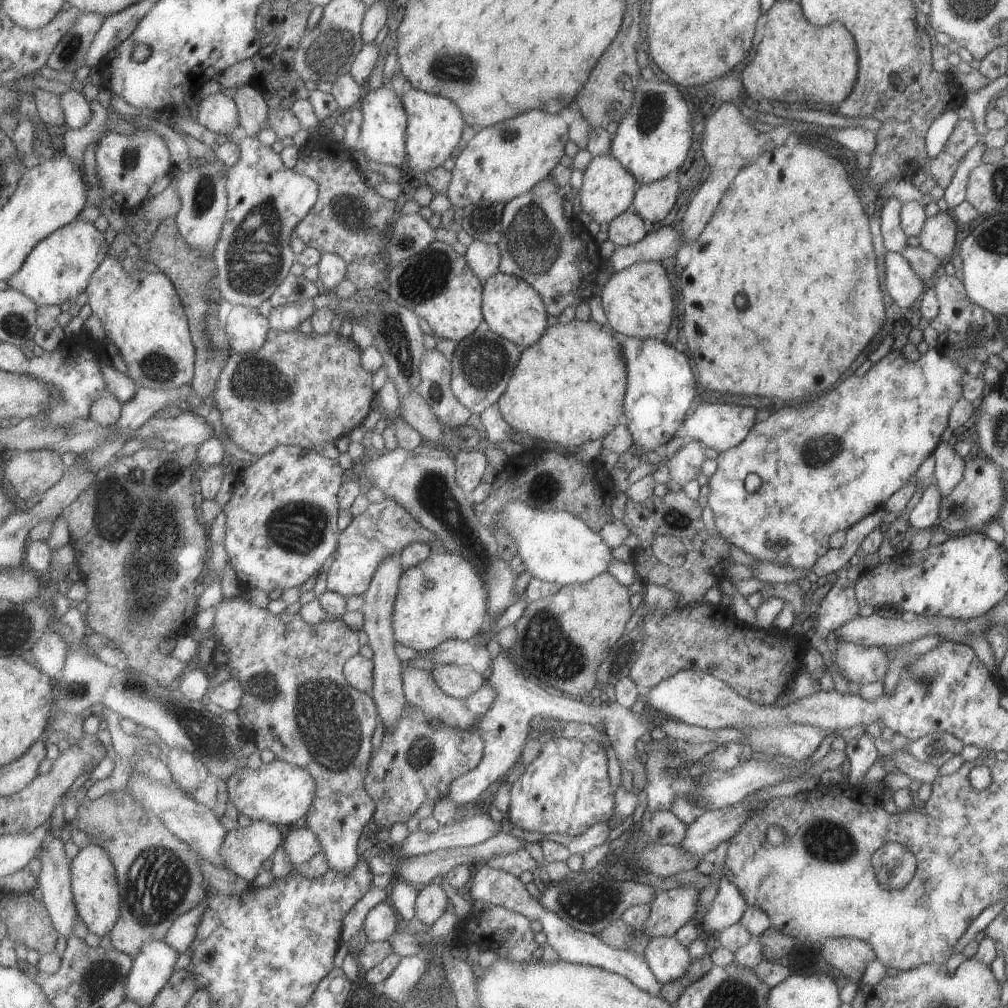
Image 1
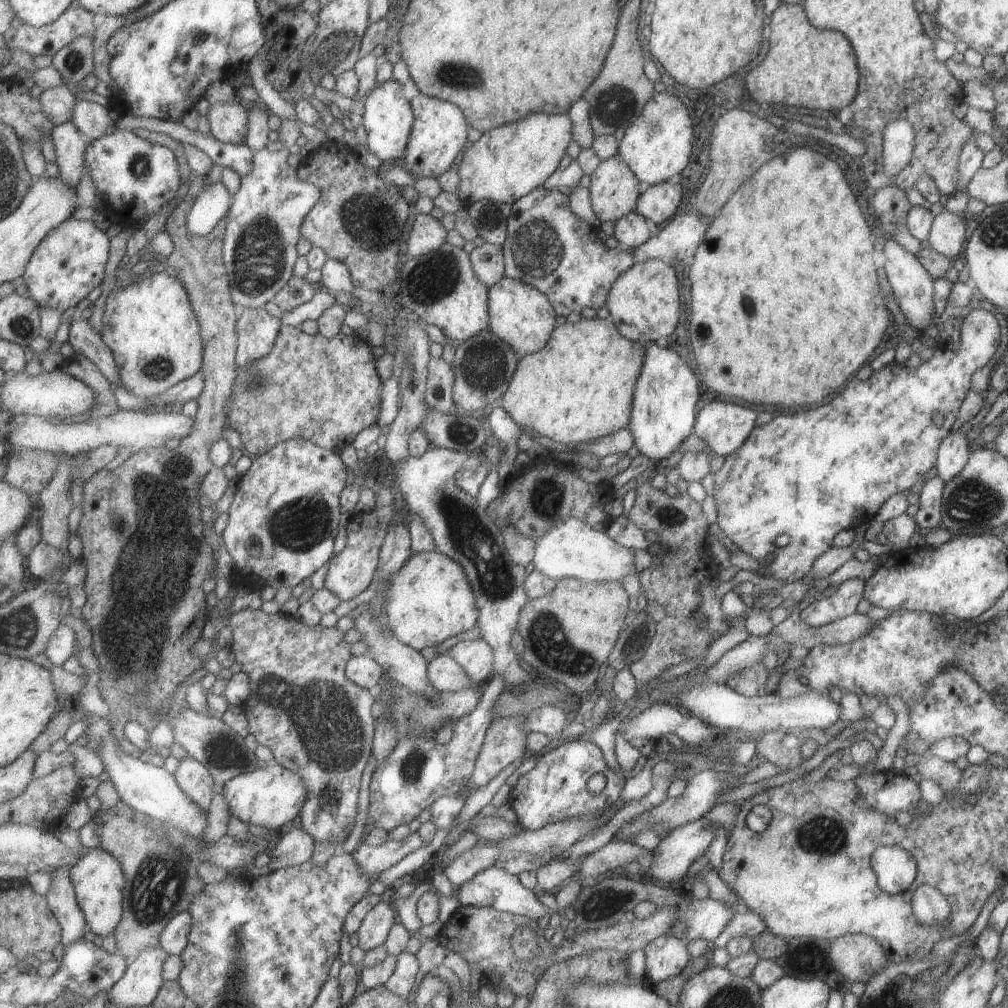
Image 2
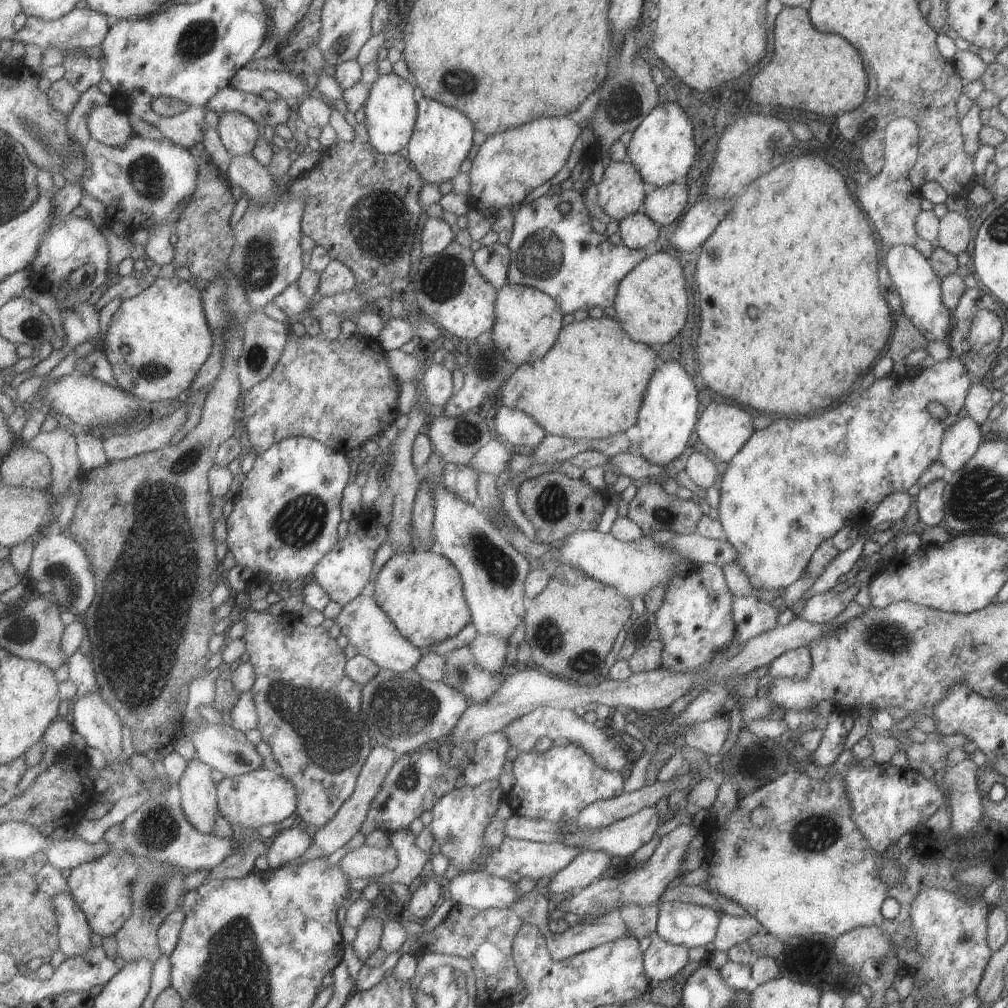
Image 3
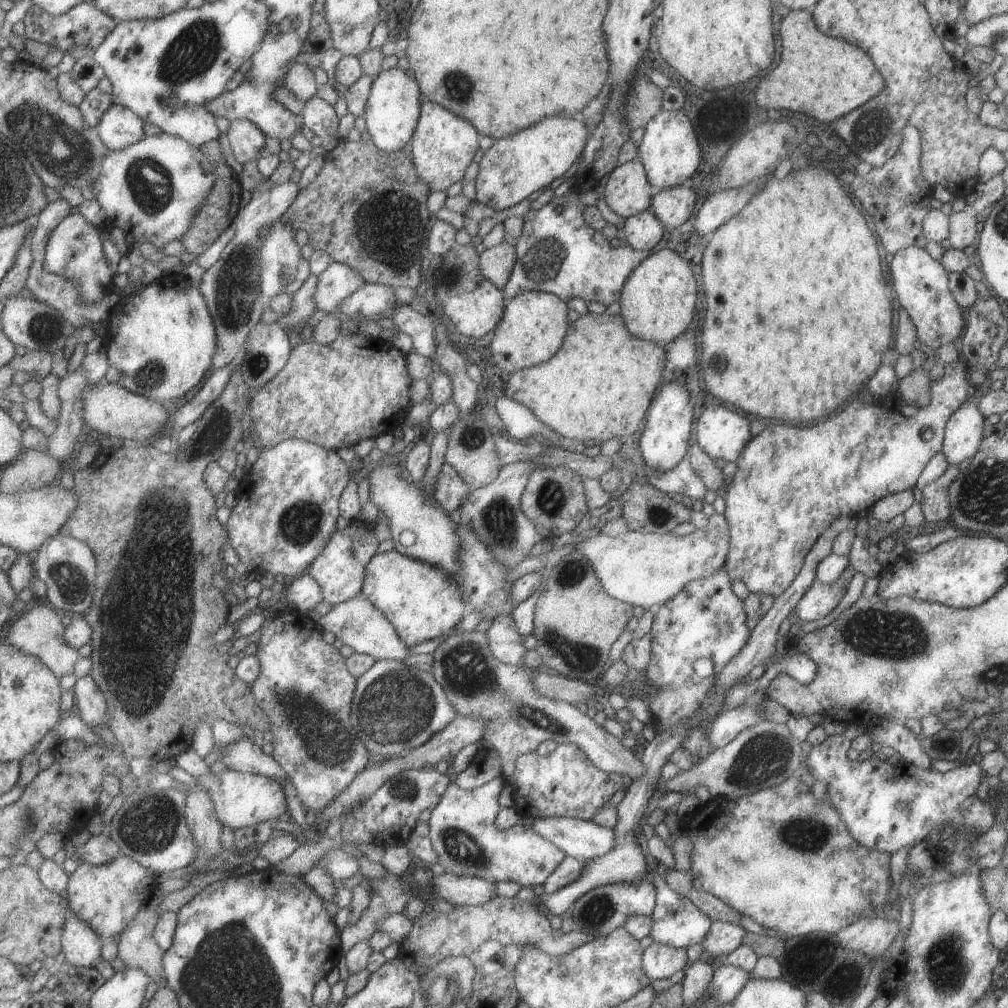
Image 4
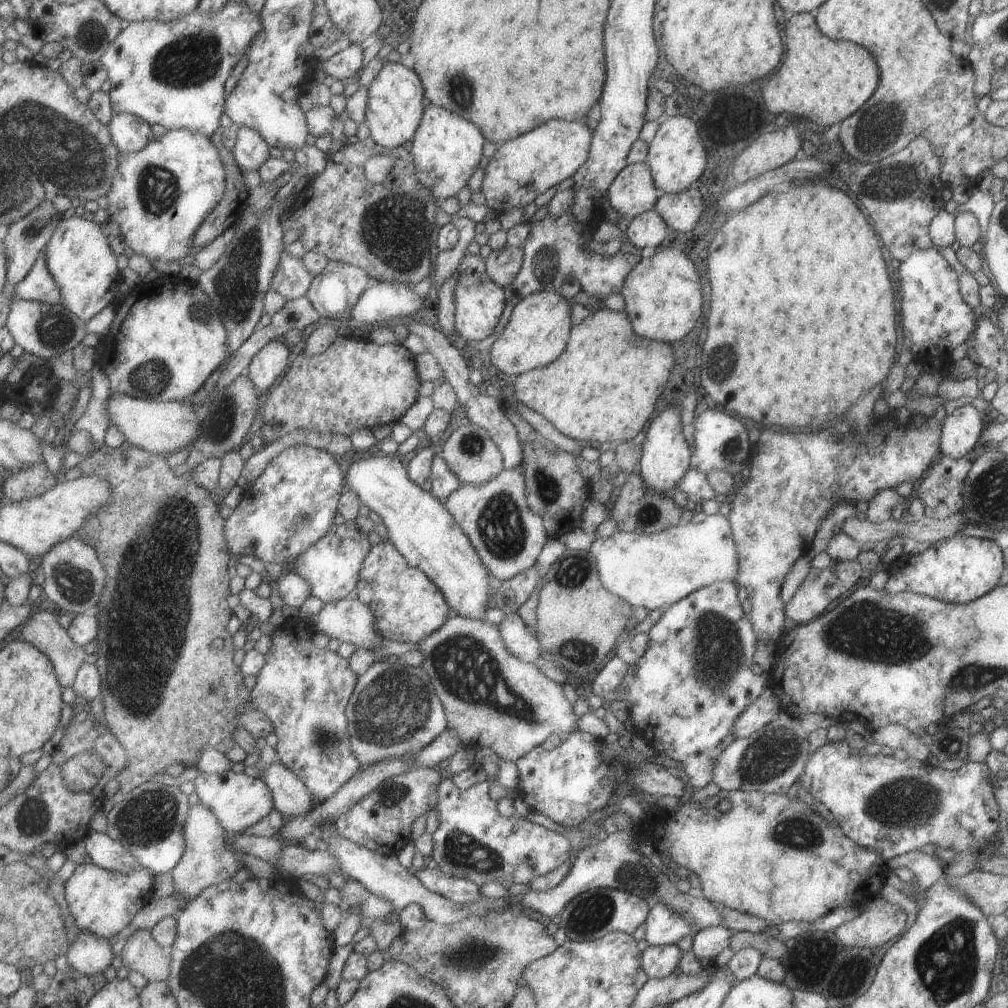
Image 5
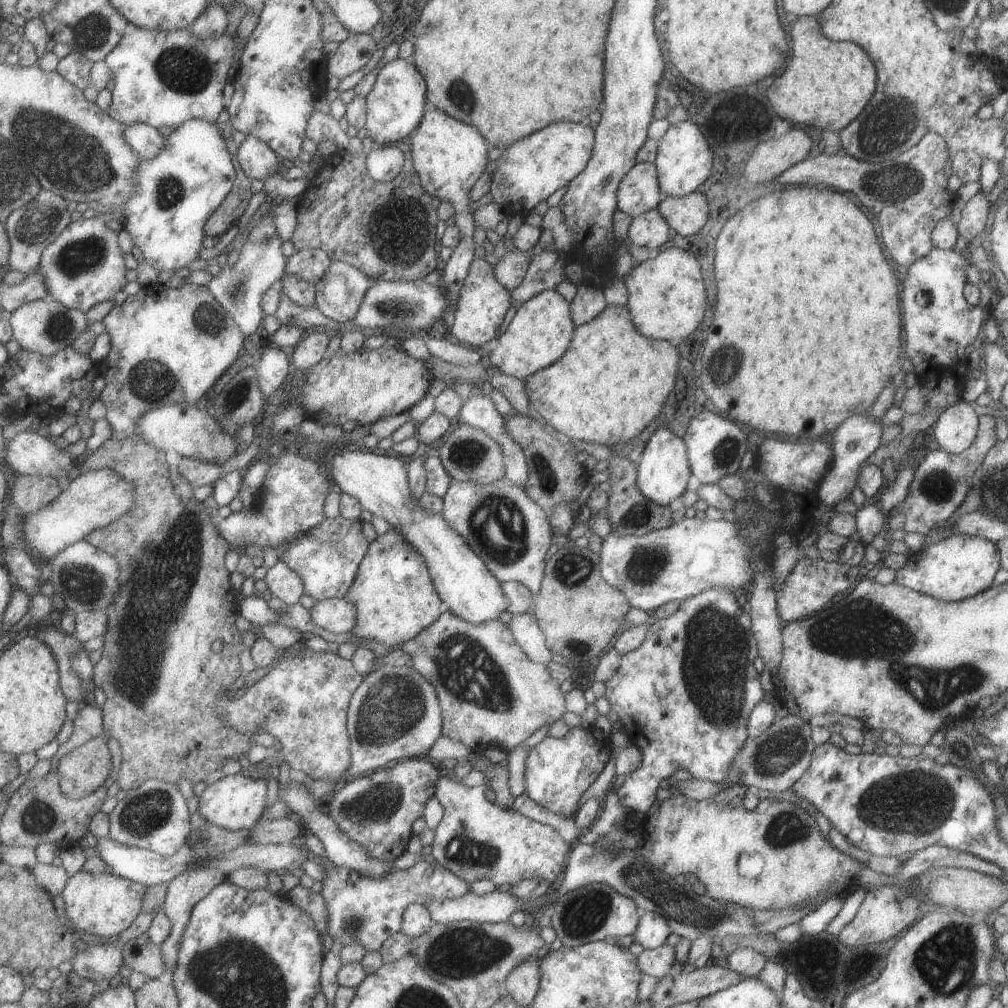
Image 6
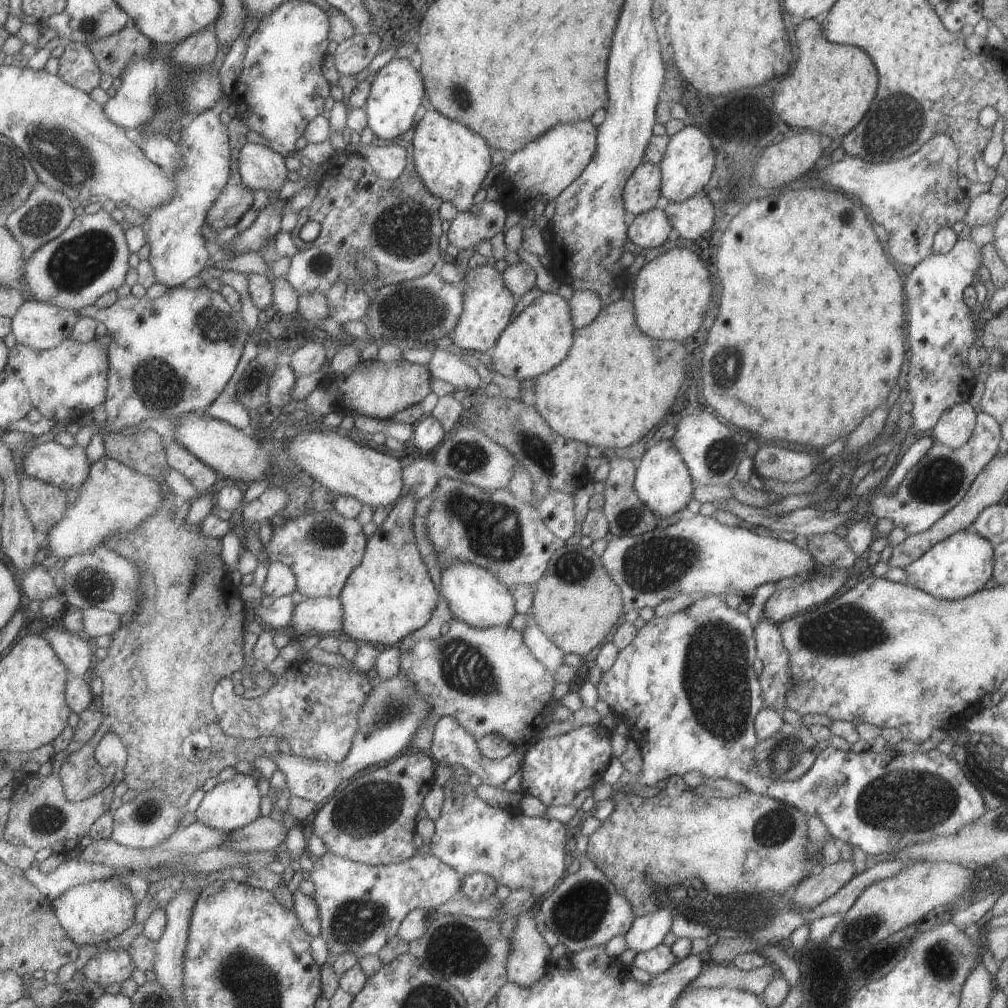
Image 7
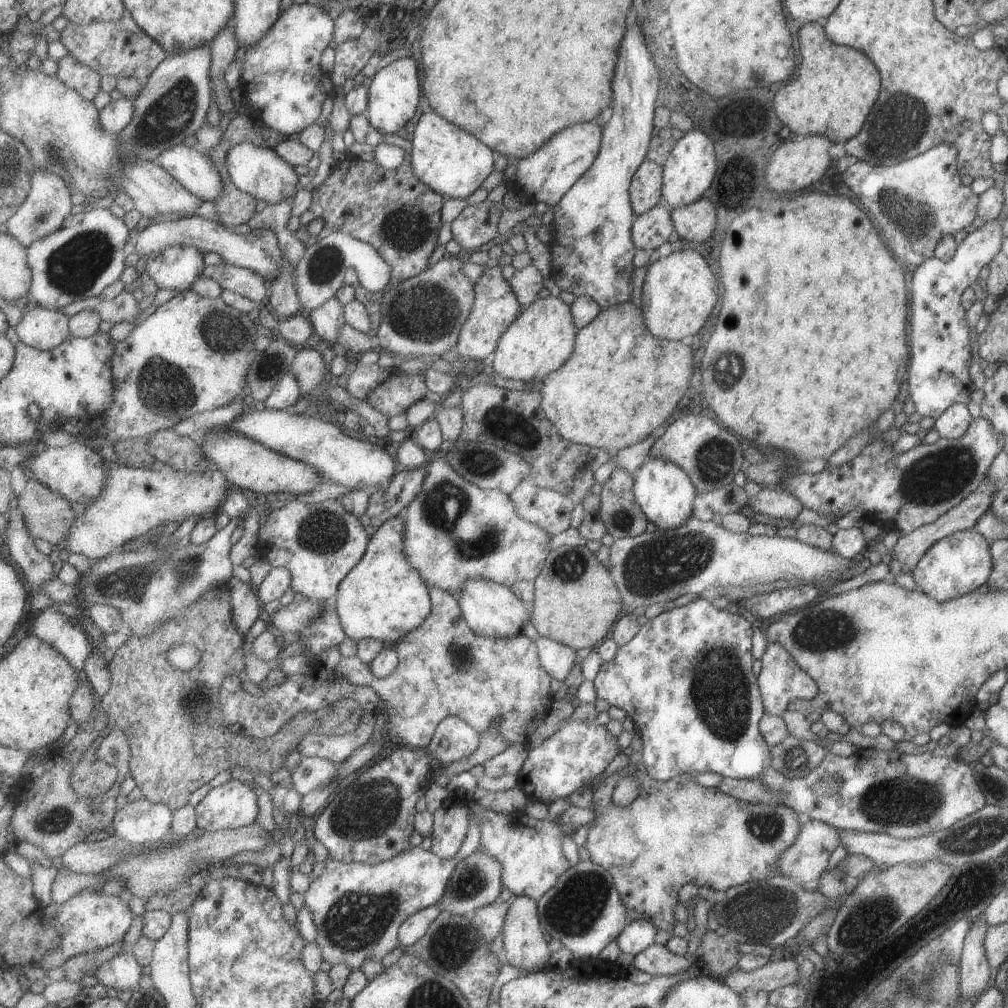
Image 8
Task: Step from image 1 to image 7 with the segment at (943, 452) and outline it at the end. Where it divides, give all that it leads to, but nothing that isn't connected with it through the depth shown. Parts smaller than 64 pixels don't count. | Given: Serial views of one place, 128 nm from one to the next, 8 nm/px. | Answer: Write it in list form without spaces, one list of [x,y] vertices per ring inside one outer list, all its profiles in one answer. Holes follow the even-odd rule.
[[[966,402],[959,403],[941,413],[928,435],[934,442],[956,449],[969,438],[975,421],[973,408]]]

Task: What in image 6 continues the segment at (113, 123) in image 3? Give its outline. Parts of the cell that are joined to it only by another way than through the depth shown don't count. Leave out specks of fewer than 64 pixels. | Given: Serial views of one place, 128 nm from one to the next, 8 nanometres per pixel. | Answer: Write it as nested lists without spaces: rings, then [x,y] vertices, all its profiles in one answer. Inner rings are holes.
[[[135,123],[126,126],[126,141],[136,150],[139,158],[151,160],[157,158],[165,148],[167,139],[157,127]]]

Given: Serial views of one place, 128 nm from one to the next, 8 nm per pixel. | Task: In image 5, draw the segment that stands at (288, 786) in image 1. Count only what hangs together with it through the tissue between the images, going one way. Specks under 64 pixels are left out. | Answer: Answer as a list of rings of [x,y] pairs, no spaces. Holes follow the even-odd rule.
[[[229,771],[212,775],[202,772],[202,775],[193,782],[197,787],[199,800],[214,810],[221,821],[221,826],[229,833],[246,831],[275,809],[274,794],[270,786],[263,778],[248,775],[246,772],[237,774]]]

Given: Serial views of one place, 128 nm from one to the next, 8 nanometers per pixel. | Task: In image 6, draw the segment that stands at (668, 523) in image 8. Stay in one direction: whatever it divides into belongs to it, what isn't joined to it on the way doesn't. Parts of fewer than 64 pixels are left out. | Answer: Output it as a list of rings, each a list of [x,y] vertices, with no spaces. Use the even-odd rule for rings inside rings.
[[[660,426],[649,437],[636,466],[636,483],[639,492],[656,505],[667,507],[674,498],[680,497],[685,492],[689,476],[691,476],[691,471],[683,439],[675,436],[665,426]]]

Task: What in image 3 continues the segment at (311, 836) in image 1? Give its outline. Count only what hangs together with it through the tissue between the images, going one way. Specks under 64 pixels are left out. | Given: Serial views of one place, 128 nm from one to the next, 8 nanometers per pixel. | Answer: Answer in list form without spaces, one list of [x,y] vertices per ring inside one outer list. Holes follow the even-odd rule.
[[[303,824],[281,831],[273,842],[269,842],[263,848],[268,858],[269,868],[279,869],[281,866],[291,865],[311,844],[314,844],[314,838],[311,839],[307,834]]]

